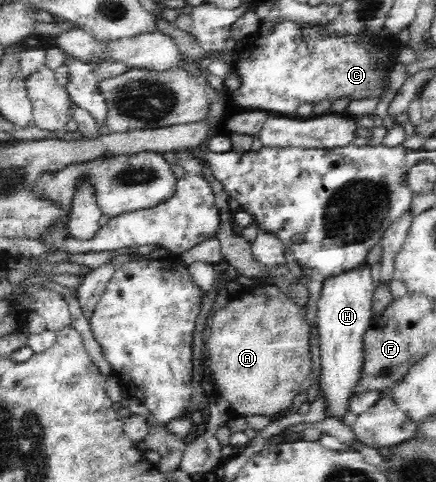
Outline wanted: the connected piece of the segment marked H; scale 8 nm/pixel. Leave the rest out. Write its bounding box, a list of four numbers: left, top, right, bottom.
[317,263,376,418]

